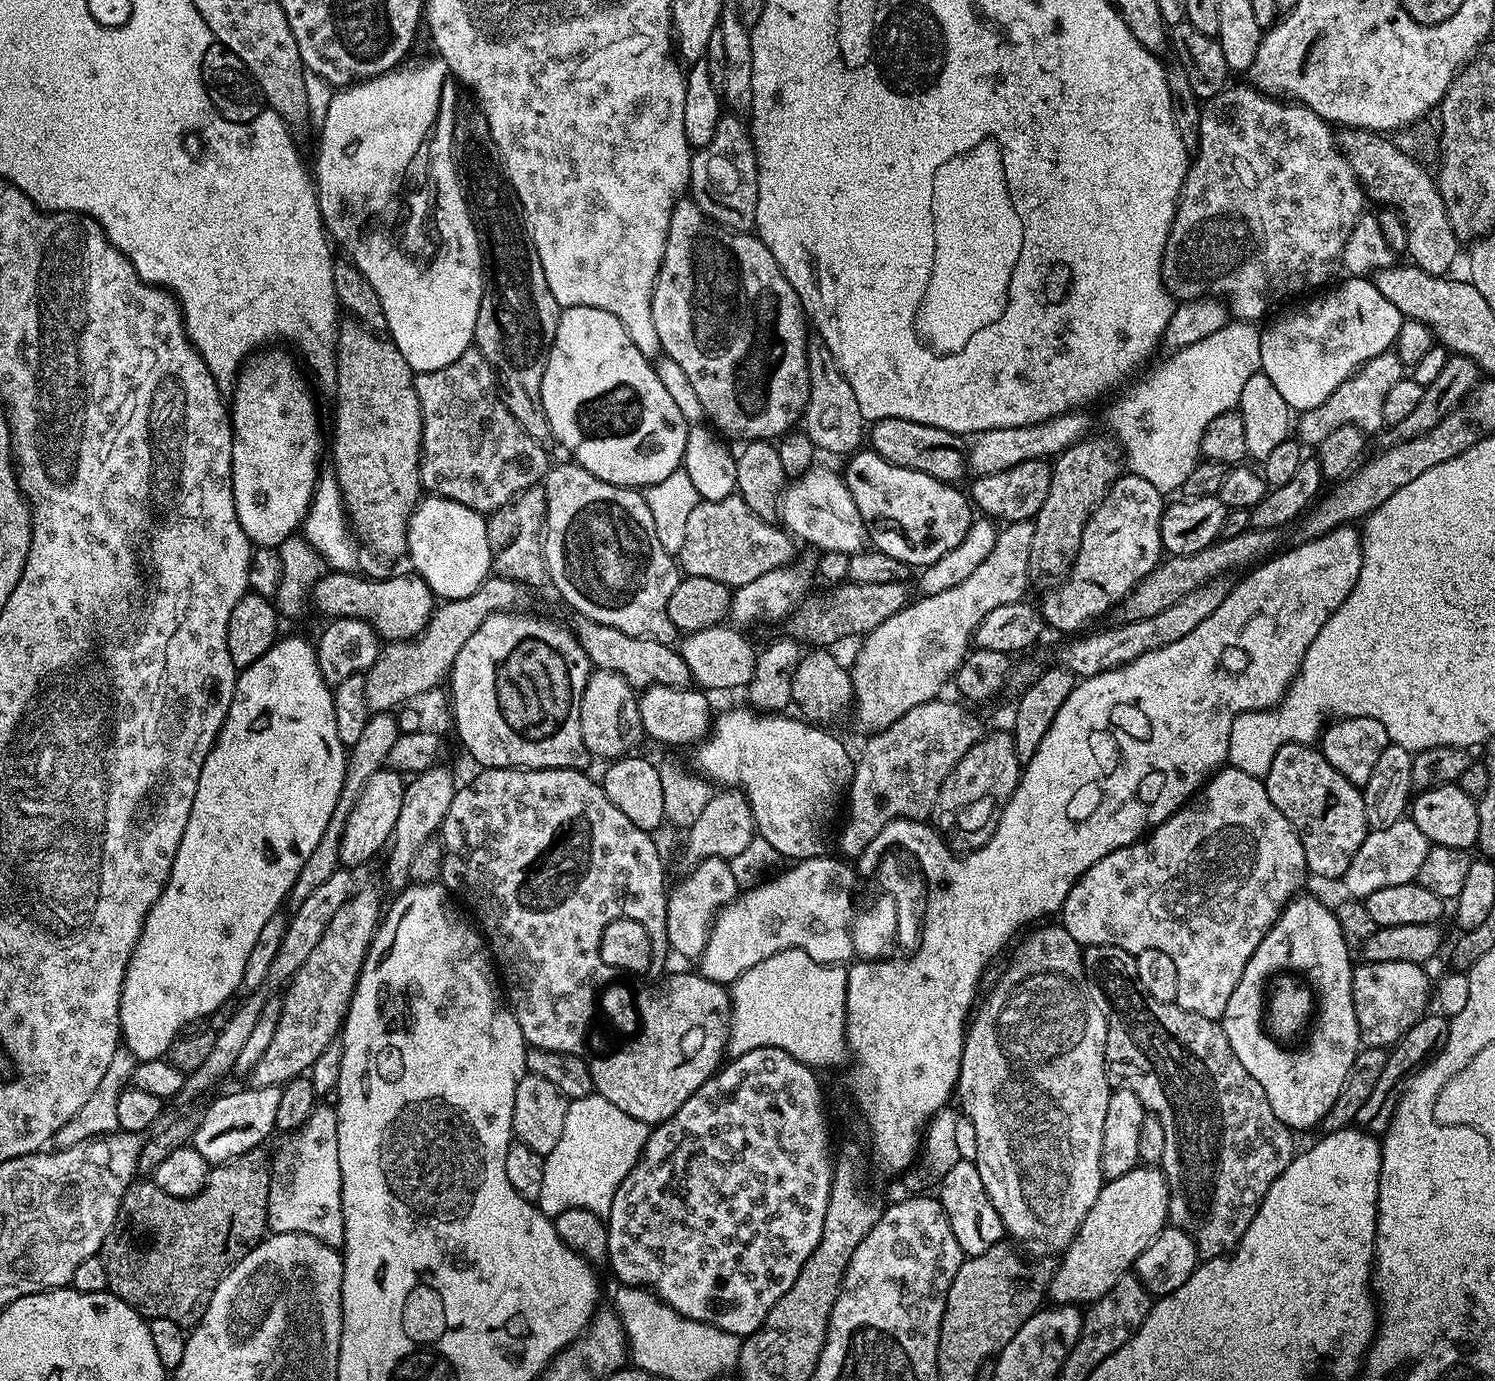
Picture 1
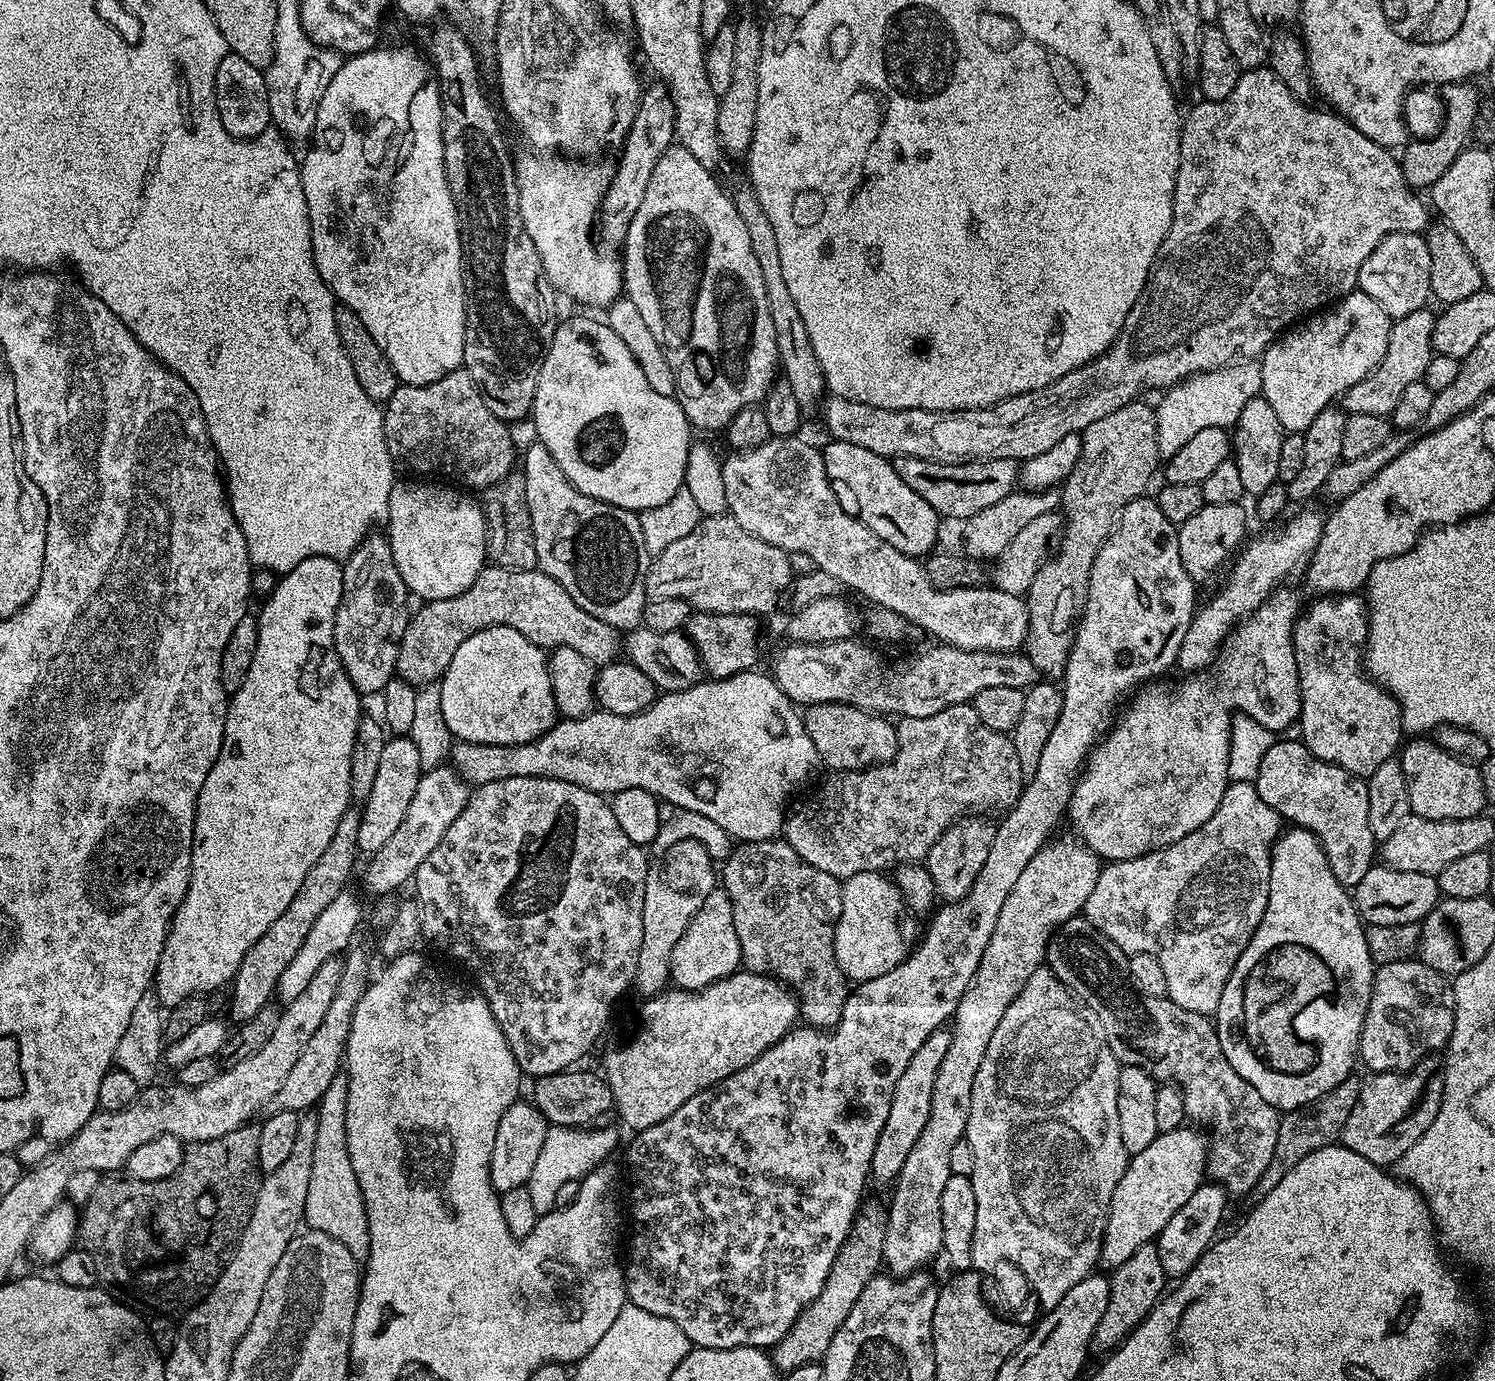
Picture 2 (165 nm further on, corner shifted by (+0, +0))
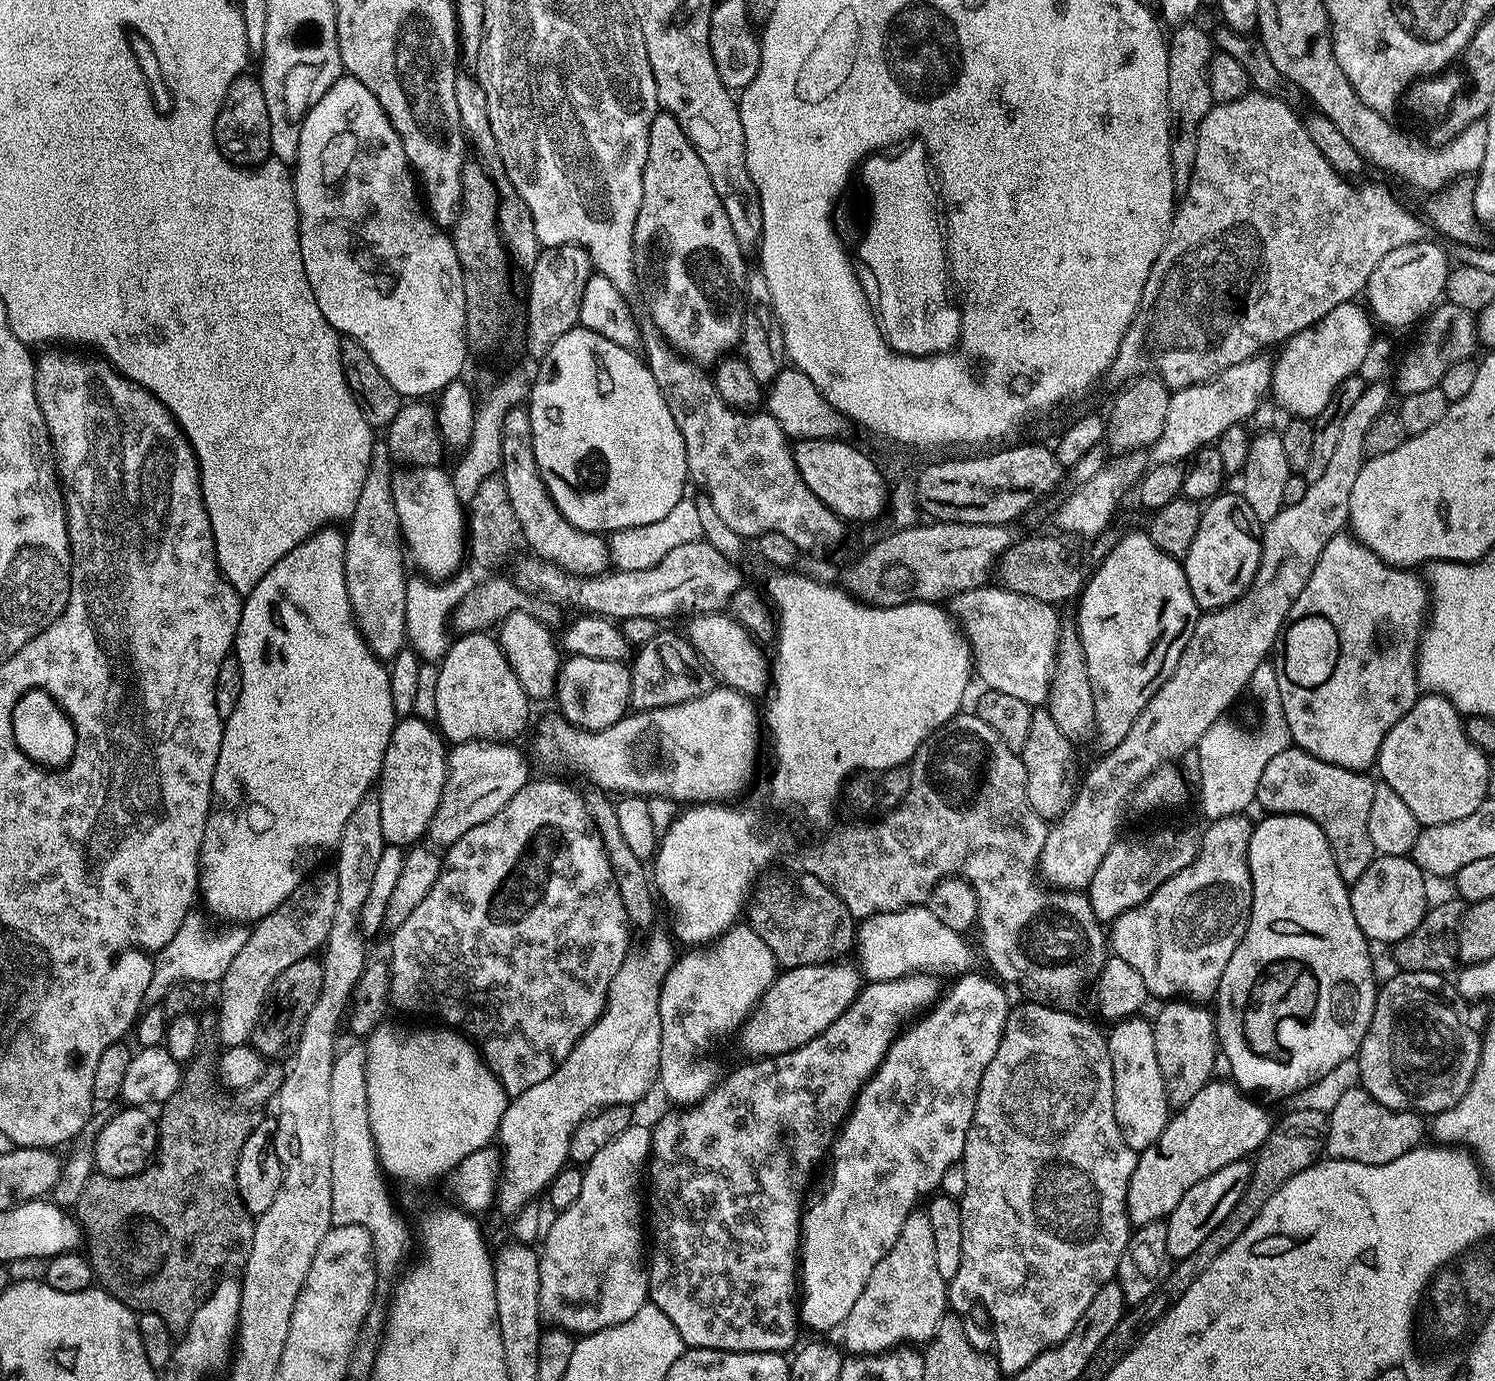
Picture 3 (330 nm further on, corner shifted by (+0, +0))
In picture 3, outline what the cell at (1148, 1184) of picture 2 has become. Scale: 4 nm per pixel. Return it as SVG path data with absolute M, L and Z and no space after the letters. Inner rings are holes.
M1231 1079L1209 1080L1194 1099L1186 1102L1186 1106L1179 1109L1169 1119L1166 1130L1147 1150L1139 1153L1136 1157L1134 1174L1130 1178L1128 1187L1128 1218L1133 1225L1149 1224L1155 1220L1164 1220L1182 1202L1186 1190L1190 1186L1198 1186L1202 1178L1214 1174L1214 1170L1222 1170L1222 1166L1230 1166L1230 1162L1251 1157L1266 1142L1266 1138L1272 1133L1273 1117L1268 1117L1268 1112L1260 1104L1259 1099L1253 1098L1249 1093L1236 1087Z

